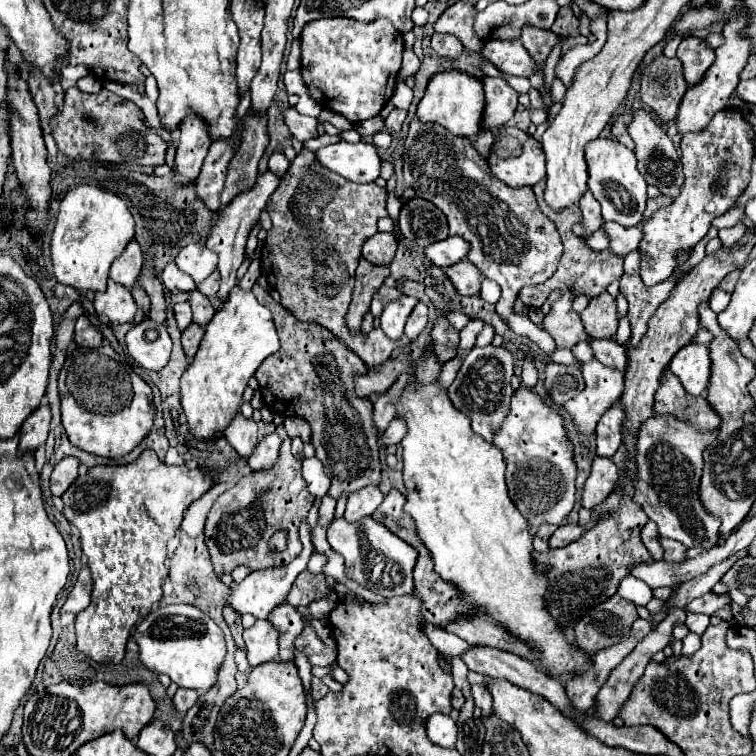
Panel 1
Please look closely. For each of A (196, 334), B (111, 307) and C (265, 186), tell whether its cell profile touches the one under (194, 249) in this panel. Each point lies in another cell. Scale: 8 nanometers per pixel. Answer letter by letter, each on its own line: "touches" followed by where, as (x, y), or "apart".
A: apart
B: apart
C: touches (214, 254)

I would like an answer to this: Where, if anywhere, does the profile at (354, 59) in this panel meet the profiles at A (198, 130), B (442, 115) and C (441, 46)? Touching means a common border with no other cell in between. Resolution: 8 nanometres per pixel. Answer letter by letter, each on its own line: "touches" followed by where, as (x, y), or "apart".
A: apart
B: apart
C: apart

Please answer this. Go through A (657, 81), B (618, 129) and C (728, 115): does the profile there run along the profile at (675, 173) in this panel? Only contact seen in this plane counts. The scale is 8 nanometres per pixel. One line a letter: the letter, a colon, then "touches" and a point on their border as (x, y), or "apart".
A: touches (653, 115)
B: touches (628, 133)
C: touches (683, 178)

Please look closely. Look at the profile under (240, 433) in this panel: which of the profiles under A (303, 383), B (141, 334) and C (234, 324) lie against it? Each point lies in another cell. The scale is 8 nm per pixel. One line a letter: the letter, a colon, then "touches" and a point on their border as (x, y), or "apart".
A: apart
B: apart
C: touches (229, 424)

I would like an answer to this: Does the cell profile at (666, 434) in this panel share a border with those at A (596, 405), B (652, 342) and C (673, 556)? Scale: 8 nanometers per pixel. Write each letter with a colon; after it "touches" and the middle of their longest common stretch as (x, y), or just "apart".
A: apart
B: touches (634, 448)
C: touches (674, 540)

